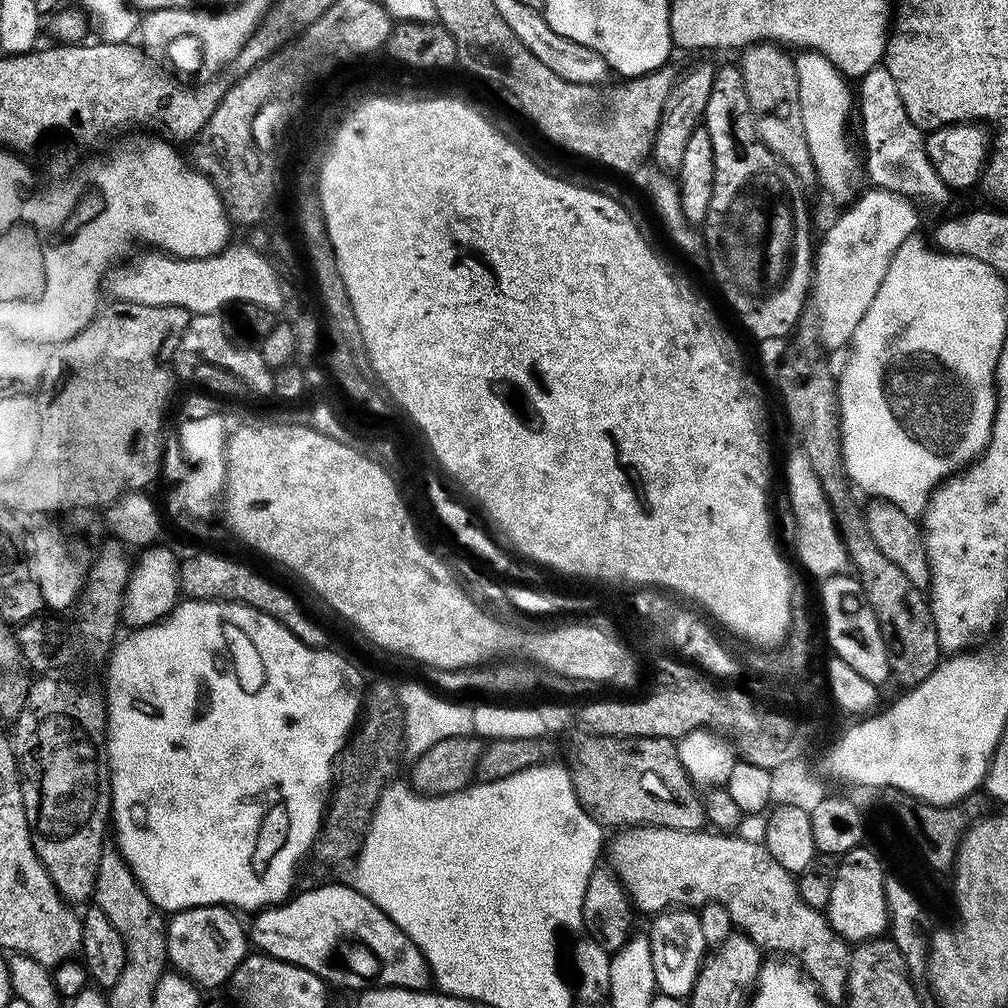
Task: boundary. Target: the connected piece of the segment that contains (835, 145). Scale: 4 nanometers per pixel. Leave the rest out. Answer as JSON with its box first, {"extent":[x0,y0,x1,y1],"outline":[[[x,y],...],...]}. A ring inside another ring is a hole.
{"extent":[794,50,856,201],"outline":[[[804,50],[794,58],[794,62],[804,134],[819,189],[822,188],[834,200],[849,201],[853,195],[852,186],[856,174],[856,156],[848,144],[846,134],[846,124],[851,110],[852,113],[854,110],[853,91],[851,94],[849,81],[822,53]]]}

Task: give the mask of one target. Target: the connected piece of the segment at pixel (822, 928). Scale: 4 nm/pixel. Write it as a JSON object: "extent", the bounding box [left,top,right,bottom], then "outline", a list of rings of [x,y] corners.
{"extent":[606,824,850,1006],"outline":[[[649,824],[625,826],[613,836],[616,837],[613,840],[611,837],[606,844],[606,864],[620,879],[637,913],[659,914],[675,907],[699,910],[705,904],[720,903],[729,912],[733,925],[765,953],[795,958],[804,975],[815,984],[817,992],[829,1005],[840,1006],[845,1003],[850,953],[848,941],[829,926],[828,917],[821,909],[811,908],[802,902],[796,889],[797,877],[778,866],[763,843],[743,840],[740,834],[717,834],[712,830],[670,830],[666,826]]]}

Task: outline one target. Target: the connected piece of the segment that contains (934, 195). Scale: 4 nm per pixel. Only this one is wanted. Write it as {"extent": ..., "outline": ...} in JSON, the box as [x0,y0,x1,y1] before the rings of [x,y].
{"extent":[858,64,952,206],"outline":[[[879,64],[862,76],[858,85],[858,114],[860,110],[869,183],[918,202],[922,200],[938,206],[946,203],[952,196],[951,189],[934,170],[923,131],[910,122],[890,72]]]}

